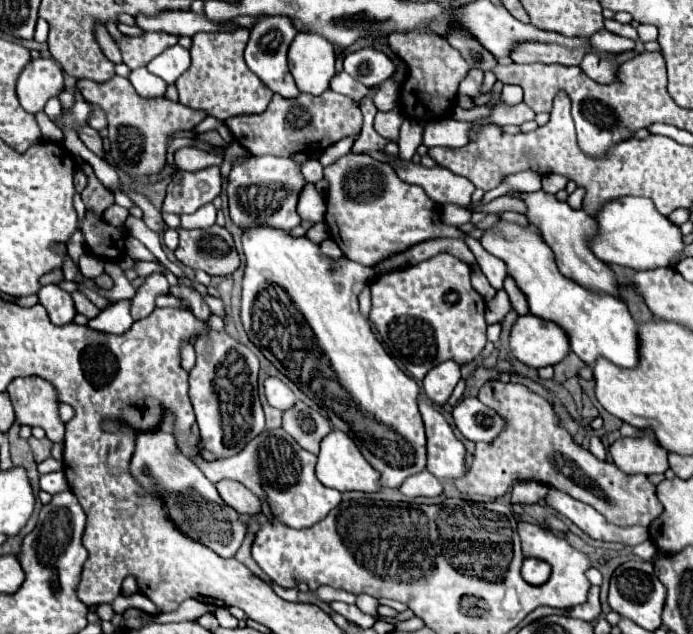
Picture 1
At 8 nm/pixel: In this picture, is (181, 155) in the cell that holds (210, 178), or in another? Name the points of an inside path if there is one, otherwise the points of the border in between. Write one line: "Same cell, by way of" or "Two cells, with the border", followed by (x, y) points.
Two cells, with the border (177, 169), (189, 172), (196, 172), (205, 169), (207, 166), (218, 166), (220, 168)

